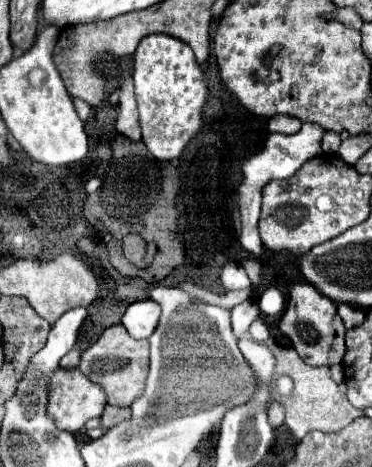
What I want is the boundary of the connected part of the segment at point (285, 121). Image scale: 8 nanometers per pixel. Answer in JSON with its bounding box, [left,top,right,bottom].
[269,115,301,135]

